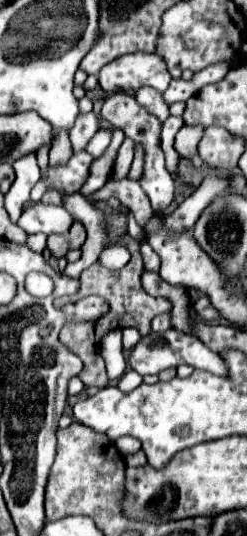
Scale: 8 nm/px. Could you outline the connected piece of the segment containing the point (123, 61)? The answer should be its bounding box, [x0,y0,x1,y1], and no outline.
[99,52,171,92]

